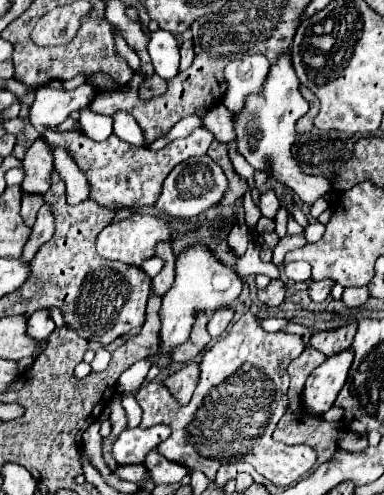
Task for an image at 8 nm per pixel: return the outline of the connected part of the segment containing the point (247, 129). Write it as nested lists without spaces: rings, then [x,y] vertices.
[[[286,54],[284,58],[278,58],[278,62],[270,68],[262,94],[250,98],[250,102],[246,102],[246,110],[242,110],[242,116],[238,116],[238,122],[236,122],[238,152],[250,162],[252,168],[258,168],[258,170],[264,170],[264,160],[268,158],[272,162],[272,168],[270,168],[272,178],[292,188],[292,192],[296,192],[302,204],[312,206],[320,196],[324,196],[324,192],[330,190],[330,180],[322,176],[302,174],[296,160],[292,158],[290,150],[296,136],[294,124],[300,116],[308,112],[308,102],[298,92],[298,86],[300,86],[300,80],[294,74],[290,56]]]

